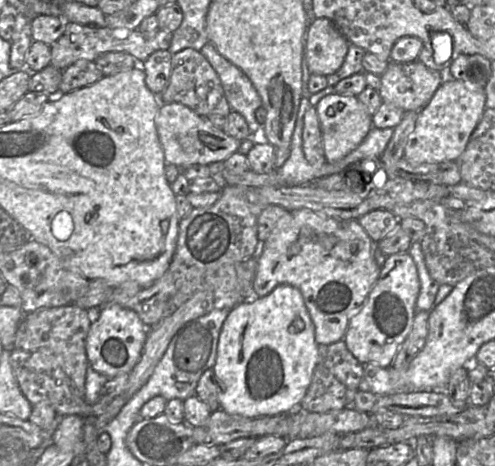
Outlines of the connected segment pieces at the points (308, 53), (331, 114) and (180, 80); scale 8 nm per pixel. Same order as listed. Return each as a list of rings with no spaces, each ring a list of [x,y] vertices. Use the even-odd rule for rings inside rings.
[[[314,18],[305,35],[304,58],[310,74],[328,76],[343,64],[348,41],[327,18]]]
[[[331,93],[324,96],[315,107],[322,133],[324,156],[327,162],[339,161],[356,149],[372,127],[372,115],[368,113],[357,96]]]
[[[192,48],[172,55],[169,82],[158,98],[160,103],[181,103],[203,117],[212,114],[227,116],[231,111],[217,73],[200,51]]]

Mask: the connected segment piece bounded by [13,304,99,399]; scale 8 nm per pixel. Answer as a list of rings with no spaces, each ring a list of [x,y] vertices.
[[[69,304],[27,313],[18,326],[13,347],[31,352],[40,348],[50,349],[62,370],[70,378],[76,393],[84,399],[86,372],[89,367],[86,339],[98,310],[99,308],[86,310],[75,304]]]

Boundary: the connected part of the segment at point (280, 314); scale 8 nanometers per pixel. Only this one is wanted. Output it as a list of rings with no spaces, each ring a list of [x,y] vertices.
[[[288,284],[229,310],[213,366],[220,409],[248,418],[287,414],[299,407],[319,364],[315,326],[300,290]]]

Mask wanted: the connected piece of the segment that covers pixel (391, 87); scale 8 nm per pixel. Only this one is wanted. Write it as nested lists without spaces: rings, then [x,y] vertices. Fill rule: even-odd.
[[[418,60],[410,63],[389,61],[385,72],[380,76],[378,93],[383,102],[391,103],[405,112],[420,111],[429,103],[440,84],[447,80],[457,80],[448,74],[448,69],[432,70]]]

